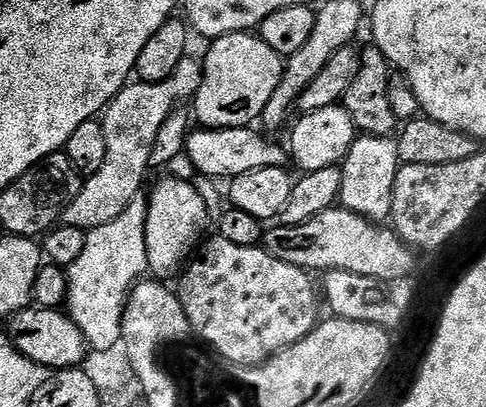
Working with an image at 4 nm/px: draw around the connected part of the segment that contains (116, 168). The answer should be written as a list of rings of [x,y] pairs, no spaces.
[[[186,55],[175,67],[173,76],[159,83],[137,81],[125,86],[119,95],[105,108],[100,118],[103,135],[107,135],[107,159],[103,159],[103,167],[95,171],[95,175],[85,177],[79,195],[63,211],[61,221],[71,227],[79,227],[86,231],[95,227],[103,227],[103,223],[111,223],[118,215],[127,211],[127,203],[131,199],[142,196],[141,184],[145,176],[151,173],[149,160],[151,147],[155,147],[155,138],[159,135],[159,127],[167,123],[172,113],[178,112],[184,103],[192,102],[199,87],[203,83],[202,62]]]

